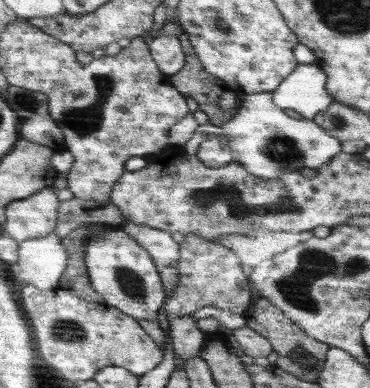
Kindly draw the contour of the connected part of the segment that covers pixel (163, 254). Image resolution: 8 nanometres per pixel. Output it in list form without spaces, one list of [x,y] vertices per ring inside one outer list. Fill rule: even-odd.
[[[127,223],[125,230],[141,243],[156,266],[169,267],[179,261],[180,245],[171,238],[168,231],[149,227],[146,223]]]

